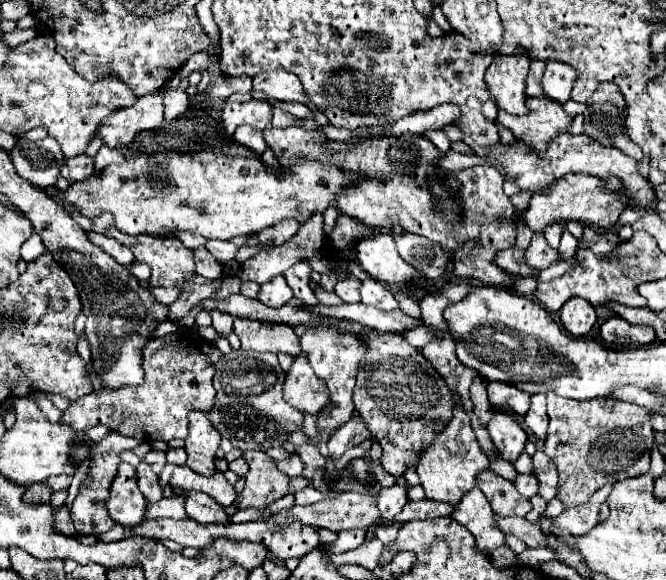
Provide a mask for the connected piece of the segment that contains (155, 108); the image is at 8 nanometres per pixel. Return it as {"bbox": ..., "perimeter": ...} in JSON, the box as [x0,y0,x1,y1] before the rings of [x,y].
{"bbox":[99,91,163,147],"perimeter":[[[163,91],[149,93],[139,97],[135,105],[125,109],[117,109],[101,123],[99,137],[105,141],[107,147],[129,145],[133,137],[147,129],[161,129],[163,127]]]}

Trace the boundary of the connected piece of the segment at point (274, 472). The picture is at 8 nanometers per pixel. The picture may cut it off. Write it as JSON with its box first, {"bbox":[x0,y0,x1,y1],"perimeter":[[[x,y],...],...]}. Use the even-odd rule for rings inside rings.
{"bbox":[235,451,291,509],"perimeter":[[[245,451],[243,459],[249,463],[249,473],[245,475],[243,491],[235,497],[239,509],[263,509],[289,493],[291,477],[279,471],[275,459],[265,451]]]}

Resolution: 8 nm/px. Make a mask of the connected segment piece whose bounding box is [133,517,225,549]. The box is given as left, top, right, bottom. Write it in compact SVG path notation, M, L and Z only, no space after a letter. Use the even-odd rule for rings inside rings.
M183 517L183 519L165 519L155 523L141 523L133 529L135 535L143 535L149 539L171 539L183 547L197 547L203 549L213 537L223 537L225 527L221 525L197 525L197 521Z

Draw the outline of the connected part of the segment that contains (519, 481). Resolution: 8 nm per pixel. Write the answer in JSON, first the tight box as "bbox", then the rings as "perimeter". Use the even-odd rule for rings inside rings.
{"bbox":[515,475,537,499],"perimeter":[[[517,475],[515,479],[517,491],[521,493],[521,497],[531,499],[533,495],[537,495],[537,479],[533,475]]]}

